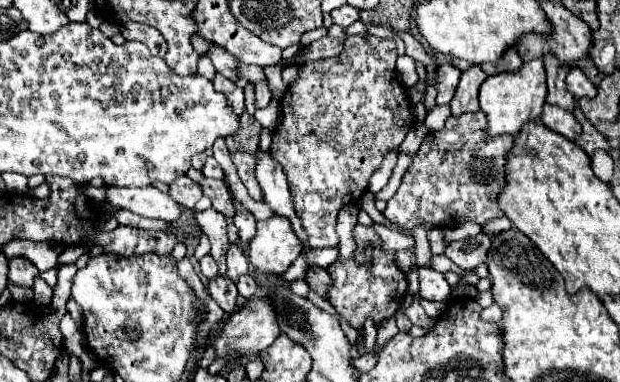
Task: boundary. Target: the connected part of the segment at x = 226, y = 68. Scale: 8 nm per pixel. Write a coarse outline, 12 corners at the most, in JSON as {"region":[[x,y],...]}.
{"region":[[210,45],[206,53],[216,73],[238,79],[234,65],[238,63],[226,49]]}

